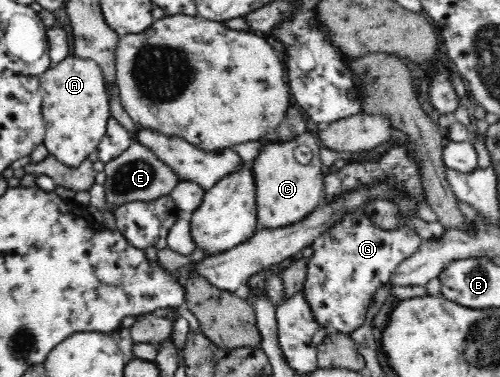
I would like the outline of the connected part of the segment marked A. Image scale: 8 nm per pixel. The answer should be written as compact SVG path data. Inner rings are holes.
M73 55L52 65L40 75L39 81L46 129L43 145L59 162L69 167L77 167L91 153L97 151L111 119L109 90L103 72L97 62Z

